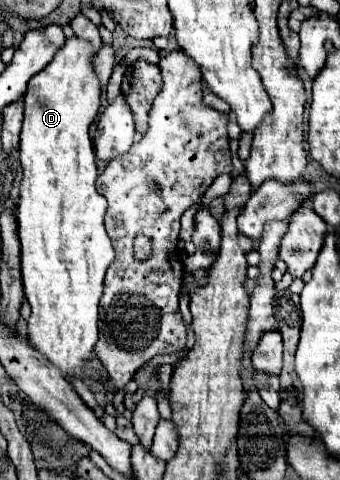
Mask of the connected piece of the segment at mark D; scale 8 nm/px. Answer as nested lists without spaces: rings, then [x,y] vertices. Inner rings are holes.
[[[78,37],[66,39],[66,45],[60,49],[60,53],[54,57],[52,63],[48,63],[40,73],[36,73],[30,83],[28,83],[28,91],[24,95],[24,125],[22,125],[22,135],[20,135],[20,165],[22,165],[22,181],[20,181],[20,199],[18,199],[18,235],[20,235],[20,243],[22,243],[22,283],[24,283],[24,293],[26,299],[32,307],[30,319],[26,323],[26,337],[28,343],[40,351],[54,367],[60,369],[60,373],[64,377],[76,375],[78,369],[84,369],[88,365],[90,353],[94,351],[94,345],[98,341],[98,303],[102,297],[102,283],[104,283],[104,273],[108,269],[108,265],[114,259],[114,249],[110,245],[110,237],[104,231],[104,213],[106,213],[106,199],[94,189],[94,181],[96,181],[96,157],[94,157],[94,149],[92,149],[92,141],[88,135],[88,127],[94,121],[98,107],[100,107],[100,83],[98,77],[92,69],[92,47],[84,41],[80,41]]]

